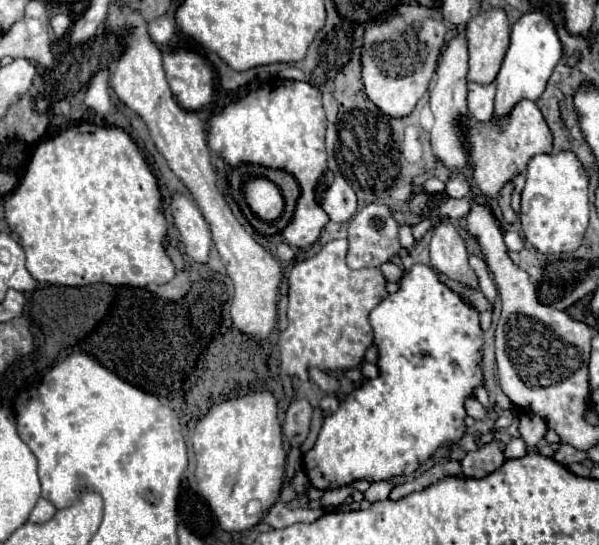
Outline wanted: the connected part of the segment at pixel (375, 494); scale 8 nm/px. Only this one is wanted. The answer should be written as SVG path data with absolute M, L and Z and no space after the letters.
M391 481L373 482L368 488L368 491L364 493L364 497L366 497L370 503L382 501L388 498L389 493L393 487L394 484L392 484Z

